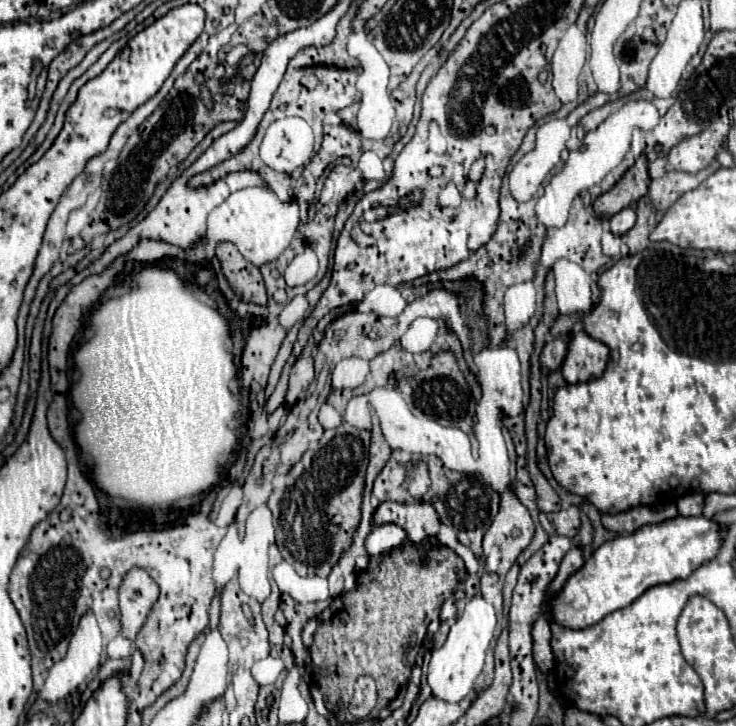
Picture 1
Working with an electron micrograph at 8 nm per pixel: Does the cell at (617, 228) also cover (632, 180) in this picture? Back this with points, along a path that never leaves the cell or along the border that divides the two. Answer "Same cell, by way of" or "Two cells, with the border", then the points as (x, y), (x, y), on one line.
Two cells, with the border (608, 218), (612, 217), (615, 213), (620, 212), (620, 210), (626, 208), (627, 205), (634, 206)

